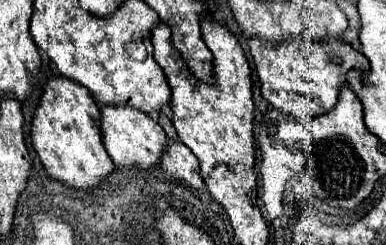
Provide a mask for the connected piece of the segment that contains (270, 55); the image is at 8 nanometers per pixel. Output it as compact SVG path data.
M250 39L250 53L254 57L256 73L262 83L262 97L276 109L292 117L318 117L334 109L342 87L348 83L346 75L356 69L362 75L370 71L368 59L352 49L342 39L324 39L324 41L288 41L288 43L262 43Z

